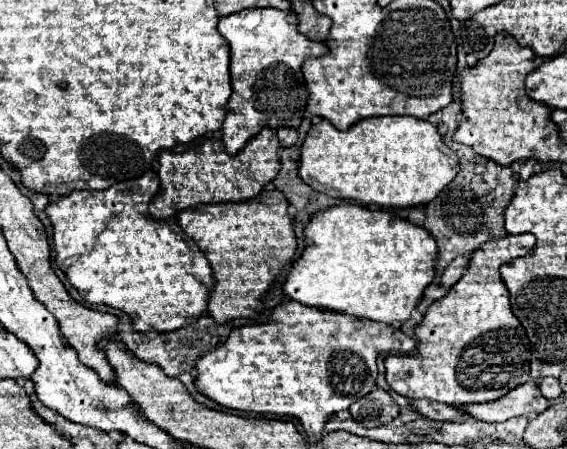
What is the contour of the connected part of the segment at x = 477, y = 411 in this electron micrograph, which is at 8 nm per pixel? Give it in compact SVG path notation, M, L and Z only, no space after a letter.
M533 382L521 384L513 388L513 392L501 396L501 400L493 400L491 404L463 404L463 412L481 422L505 422L515 416L535 416L549 408L549 400L545 400L539 388Z

